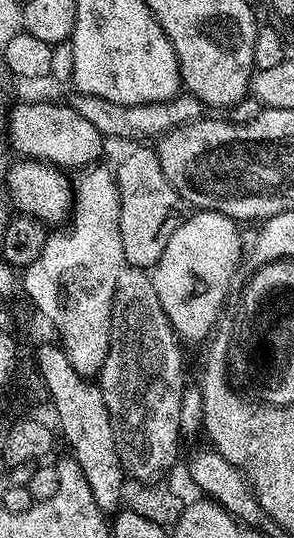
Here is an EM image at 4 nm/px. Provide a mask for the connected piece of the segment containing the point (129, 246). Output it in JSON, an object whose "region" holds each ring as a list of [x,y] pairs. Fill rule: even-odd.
{"region":[[[149,144],[134,145],[133,151],[121,162],[121,167],[116,167],[117,187],[119,188],[119,240],[123,244],[123,256],[130,266],[152,268],[156,266],[159,256],[163,256],[163,248],[167,248],[167,240],[179,228],[183,220],[183,203],[179,192],[163,176],[163,168],[159,164],[159,156],[156,149]]]}

